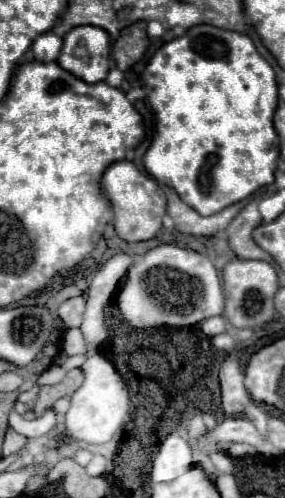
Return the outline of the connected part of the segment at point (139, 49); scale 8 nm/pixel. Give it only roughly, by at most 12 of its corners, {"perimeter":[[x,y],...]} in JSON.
{"perimeter":[[146,23],[120,31],[112,47],[116,67],[130,69],[146,51]]}

